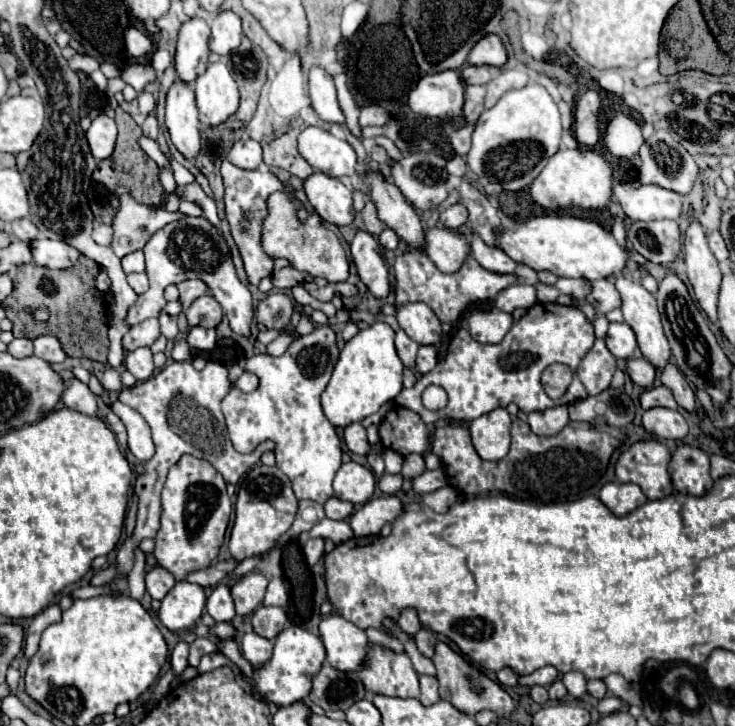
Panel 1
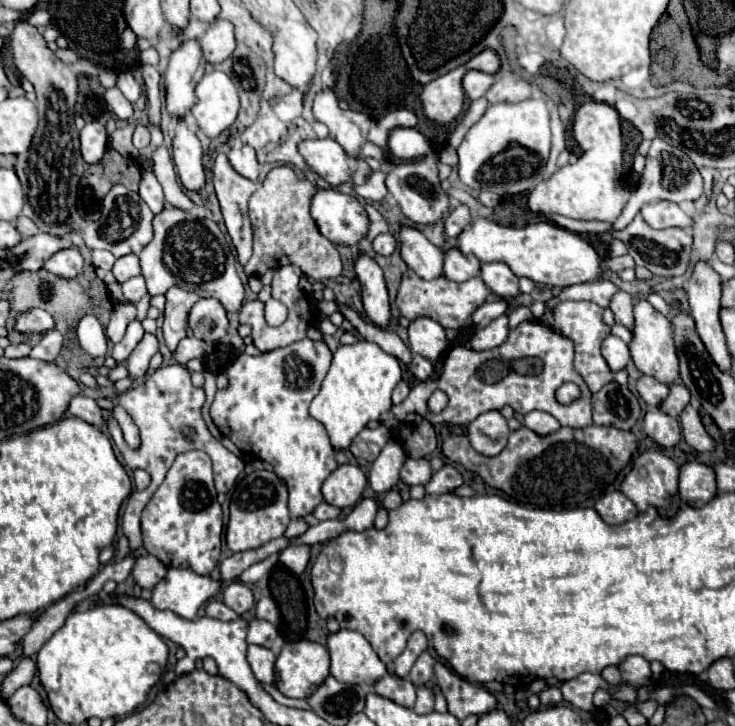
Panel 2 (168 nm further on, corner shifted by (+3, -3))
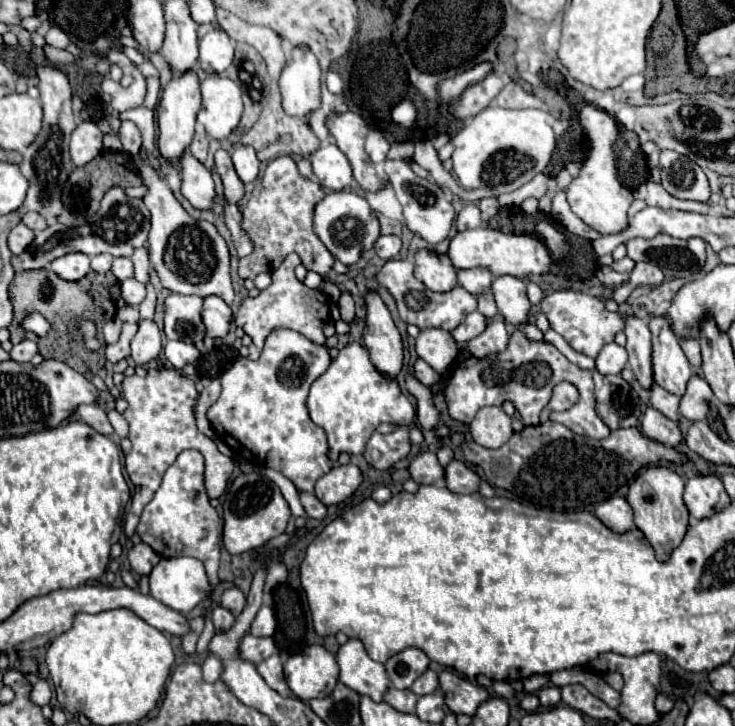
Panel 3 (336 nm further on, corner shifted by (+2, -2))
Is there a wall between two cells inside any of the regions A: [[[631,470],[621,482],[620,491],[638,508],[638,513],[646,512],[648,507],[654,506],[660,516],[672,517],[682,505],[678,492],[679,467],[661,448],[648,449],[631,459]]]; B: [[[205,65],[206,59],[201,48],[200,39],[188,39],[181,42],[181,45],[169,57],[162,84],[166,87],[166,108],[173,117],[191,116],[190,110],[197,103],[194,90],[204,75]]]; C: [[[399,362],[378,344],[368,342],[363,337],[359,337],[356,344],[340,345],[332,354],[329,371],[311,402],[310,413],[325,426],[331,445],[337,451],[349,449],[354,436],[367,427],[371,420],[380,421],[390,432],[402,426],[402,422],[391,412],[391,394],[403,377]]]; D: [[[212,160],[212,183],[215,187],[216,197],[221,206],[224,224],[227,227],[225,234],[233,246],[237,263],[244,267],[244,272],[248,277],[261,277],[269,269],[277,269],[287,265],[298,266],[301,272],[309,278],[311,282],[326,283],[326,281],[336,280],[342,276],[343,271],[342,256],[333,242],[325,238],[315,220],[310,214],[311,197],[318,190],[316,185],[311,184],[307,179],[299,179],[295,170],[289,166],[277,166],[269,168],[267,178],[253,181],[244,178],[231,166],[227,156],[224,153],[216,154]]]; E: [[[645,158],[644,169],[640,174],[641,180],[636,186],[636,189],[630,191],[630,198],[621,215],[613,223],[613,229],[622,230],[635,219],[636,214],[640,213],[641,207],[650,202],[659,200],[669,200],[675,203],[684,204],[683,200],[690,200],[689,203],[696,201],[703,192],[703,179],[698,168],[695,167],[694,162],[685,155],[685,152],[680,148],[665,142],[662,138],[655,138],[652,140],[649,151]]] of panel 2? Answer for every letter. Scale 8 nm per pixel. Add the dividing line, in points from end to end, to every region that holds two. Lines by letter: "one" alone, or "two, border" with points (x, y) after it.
A: one
B: one
C: one
D: two, border (261, 180), (247, 203), (247, 215), (252, 235), (251, 254), (244, 267)
E: one

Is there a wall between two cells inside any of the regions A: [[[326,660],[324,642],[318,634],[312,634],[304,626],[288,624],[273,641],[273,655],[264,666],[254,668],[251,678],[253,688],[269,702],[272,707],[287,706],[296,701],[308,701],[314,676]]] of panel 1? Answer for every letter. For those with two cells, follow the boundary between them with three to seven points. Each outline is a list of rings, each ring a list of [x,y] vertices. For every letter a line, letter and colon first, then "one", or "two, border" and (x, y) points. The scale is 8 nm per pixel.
A: one

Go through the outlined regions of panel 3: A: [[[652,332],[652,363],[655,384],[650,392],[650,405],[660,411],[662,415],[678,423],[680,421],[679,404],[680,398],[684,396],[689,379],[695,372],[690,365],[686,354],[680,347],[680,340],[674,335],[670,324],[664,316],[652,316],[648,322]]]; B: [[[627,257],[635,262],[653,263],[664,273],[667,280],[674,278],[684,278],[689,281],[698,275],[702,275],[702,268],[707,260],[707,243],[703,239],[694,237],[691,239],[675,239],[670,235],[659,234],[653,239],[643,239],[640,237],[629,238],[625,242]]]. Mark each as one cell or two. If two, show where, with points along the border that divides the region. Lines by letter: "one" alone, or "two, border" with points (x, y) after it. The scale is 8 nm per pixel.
A: two, border (655, 384), (659, 384), (670, 393), (680, 397)
B: one

